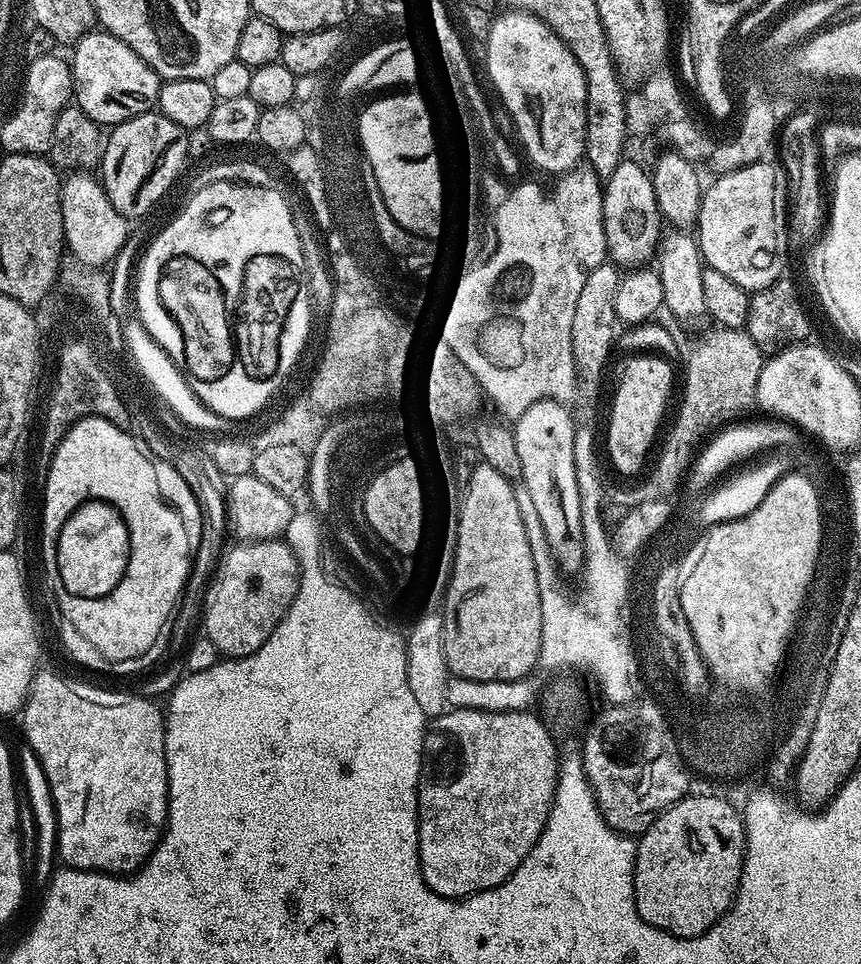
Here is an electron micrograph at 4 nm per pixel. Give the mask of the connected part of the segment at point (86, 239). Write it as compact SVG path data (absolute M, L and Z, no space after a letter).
M76 170L63 177L60 186L60 209L64 219L64 243L69 253L73 252L77 261L89 266L104 266L107 260L112 260L124 248L128 240L129 221L110 202L104 193L103 183L95 175L87 176L86 173Z

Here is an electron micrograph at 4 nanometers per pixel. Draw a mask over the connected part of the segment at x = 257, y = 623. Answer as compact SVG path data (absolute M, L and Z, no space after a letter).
M283 539L236 542L215 569L202 597L203 635L219 650L221 657L239 658L254 654L274 634L282 618L290 610L300 585L300 563Z

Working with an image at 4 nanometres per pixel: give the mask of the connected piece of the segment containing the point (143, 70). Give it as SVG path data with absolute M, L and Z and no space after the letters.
M93 30L75 41L72 50L70 67L74 100L97 125L121 124L149 111L159 101L162 77L117 36Z

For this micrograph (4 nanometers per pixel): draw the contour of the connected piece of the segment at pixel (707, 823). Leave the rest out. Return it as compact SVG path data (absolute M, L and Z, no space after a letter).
M689 794L684 799L679 800L674 806L670 806L662 813L645 832L641 832L636 846L636 869L634 870L634 894L636 895L636 905L638 914L650 926L654 926L663 932L669 932L672 936L687 938L690 936L703 936L710 931L717 922L724 917L724 913L732 906L736 898L736 891L740 885L740 875L744 865L744 818L739 807L736 808L728 800L723 800L720 796L695 796Z

